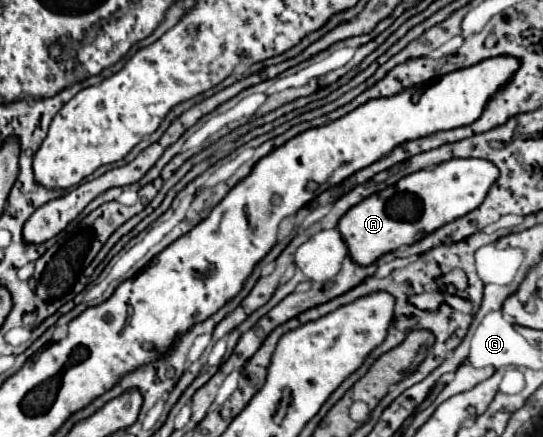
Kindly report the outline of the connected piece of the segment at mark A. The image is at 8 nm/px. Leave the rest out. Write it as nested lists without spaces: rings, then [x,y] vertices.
[[[450,159],[434,169],[406,175],[396,185],[366,197],[340,219],[338,231],[342,233],[354,263],[370,265],[378,257],[396,251],[402,245],[412,245],[438,227],[476,209],[496,179],[498,169],[486,159]]]

